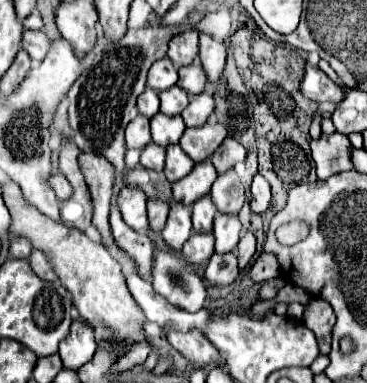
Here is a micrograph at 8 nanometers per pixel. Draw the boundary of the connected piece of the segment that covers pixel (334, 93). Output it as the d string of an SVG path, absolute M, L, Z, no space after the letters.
M305 66L305 78L301 82L303 96L311 98L313 102L335 102L339 104L343 100L343 90L335 86L327 74L323 74L315 66Z

